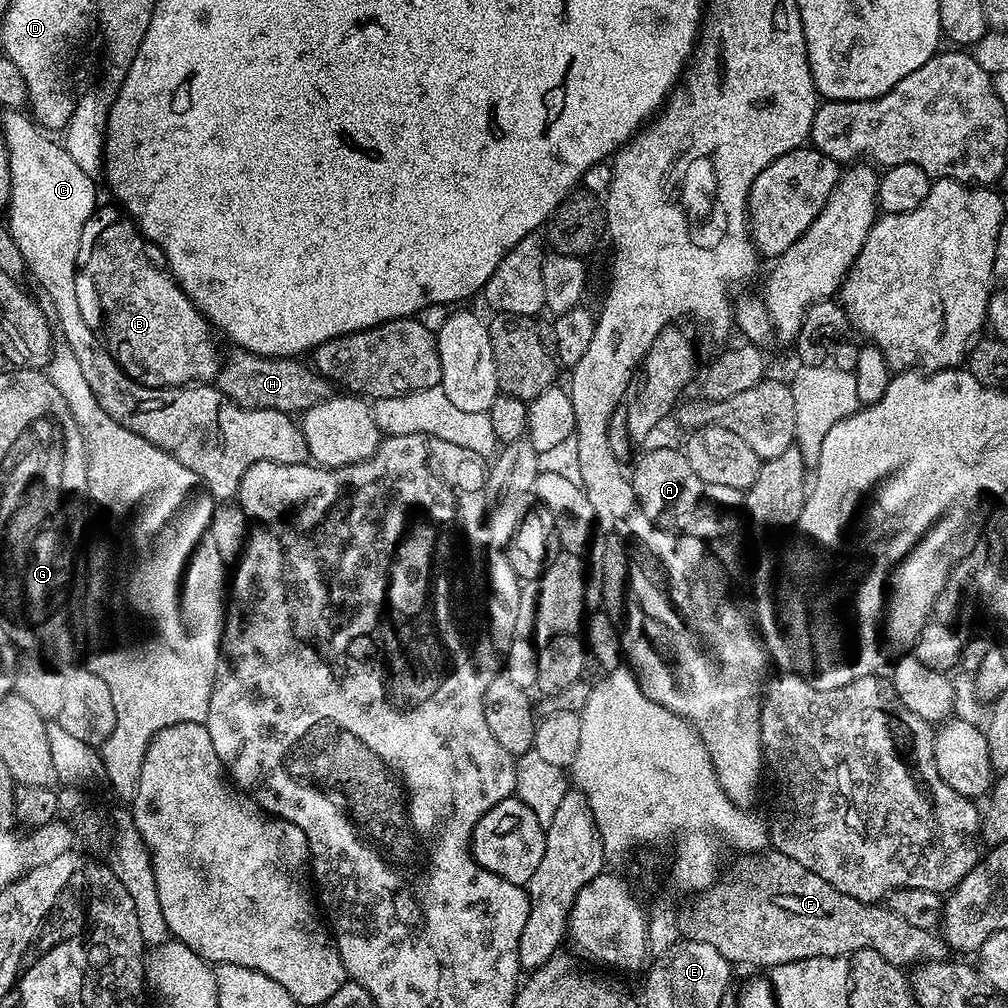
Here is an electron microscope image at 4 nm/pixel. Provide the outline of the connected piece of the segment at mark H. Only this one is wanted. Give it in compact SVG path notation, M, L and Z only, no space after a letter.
M237 348L232 352L221 363L216 386L224 396L243 408L274 409L292 416L320 404L331 393L331 381L299 359L258 357L253 352Z

